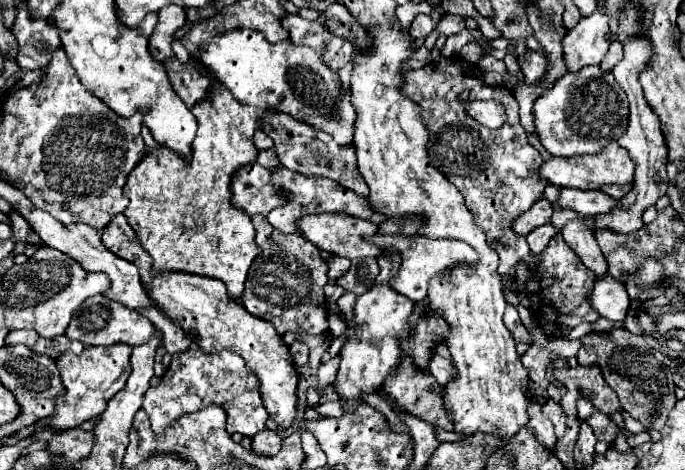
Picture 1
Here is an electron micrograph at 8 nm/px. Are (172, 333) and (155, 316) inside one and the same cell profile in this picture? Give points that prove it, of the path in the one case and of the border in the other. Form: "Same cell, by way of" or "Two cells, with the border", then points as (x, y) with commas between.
Same cell, by way of (165, 324)

